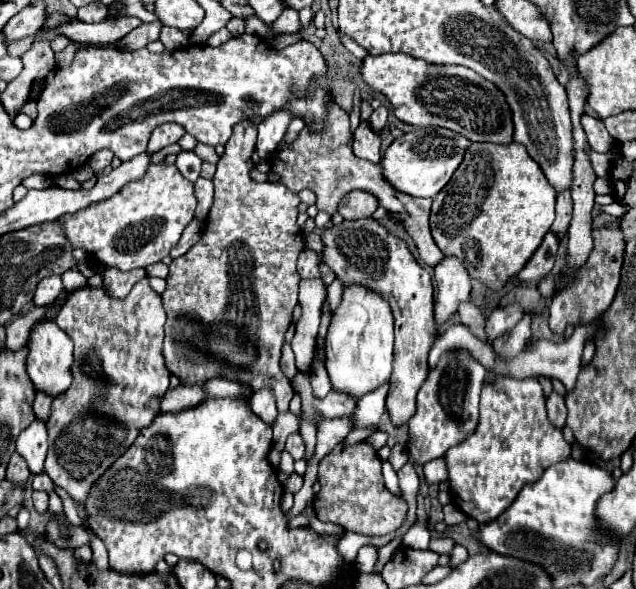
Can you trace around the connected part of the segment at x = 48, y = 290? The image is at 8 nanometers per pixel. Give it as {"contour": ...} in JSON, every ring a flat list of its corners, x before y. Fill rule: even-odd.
{"contour":[[52,275,52,277,46,277,38,283,36,287,36,293,34,293,34,303,36,305,48,305,50,301,56,301,56,297,60,295,62,291,62,281,58,275]]}

